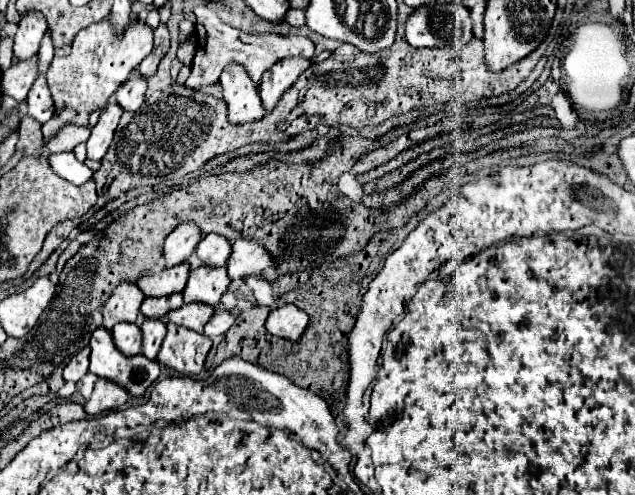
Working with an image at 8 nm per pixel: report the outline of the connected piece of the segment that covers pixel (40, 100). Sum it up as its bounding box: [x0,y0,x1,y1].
[26,74,54,124]

